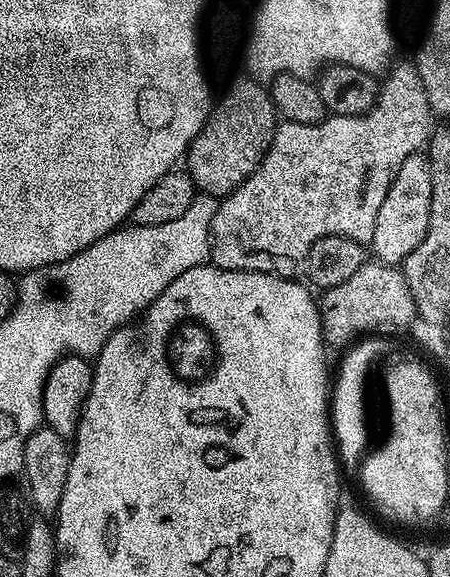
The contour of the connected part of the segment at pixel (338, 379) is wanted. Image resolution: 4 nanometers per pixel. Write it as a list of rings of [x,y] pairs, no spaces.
[[[369,335],[358,340],[342,356],[344,357],[339,371],[335,373],[335,380],[331,389],[331,431],[340,462],[356,470],[360,466],[361,458],[366,454],[367,448],[367,423],[365,421],[365,399],[367,397],[367,385],[371,373],[371,365],[375,364],[391,347],[392,341],[383,335]]]

